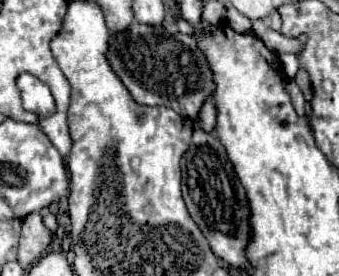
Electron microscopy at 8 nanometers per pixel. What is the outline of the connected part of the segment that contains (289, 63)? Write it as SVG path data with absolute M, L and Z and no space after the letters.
M281 54L279 60L281 60L281 66L283 66L283 70L285 70L287 76L293 76L299 70L297 56L293 56L293 54Z

